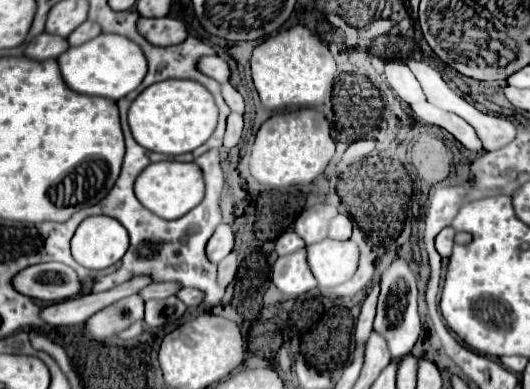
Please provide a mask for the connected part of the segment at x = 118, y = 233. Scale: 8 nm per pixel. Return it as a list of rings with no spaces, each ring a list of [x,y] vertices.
[[[107,216],[85,218],[73,240],[73,258],[91,270],[103,270],[123,258],[129,248],[129,234],[125,226]]]

